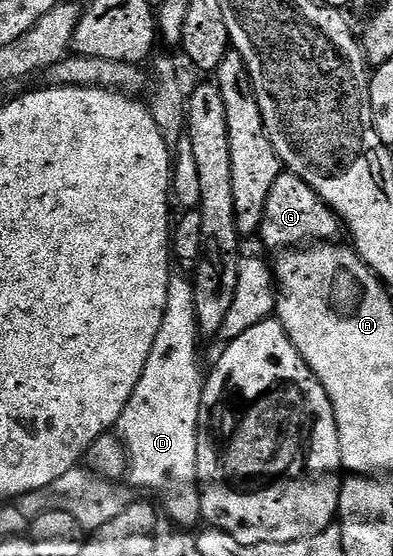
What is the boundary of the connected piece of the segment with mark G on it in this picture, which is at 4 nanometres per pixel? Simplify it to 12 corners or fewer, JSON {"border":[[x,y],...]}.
{"border":[[298,174],[268,196],[260,235],[277,252],[330,240],[333,207]]}

